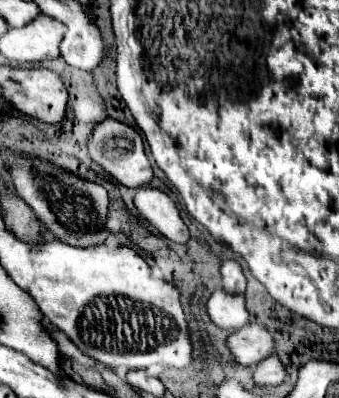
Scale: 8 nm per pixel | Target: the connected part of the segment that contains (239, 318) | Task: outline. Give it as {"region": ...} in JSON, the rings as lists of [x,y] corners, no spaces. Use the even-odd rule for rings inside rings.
{"region":[[[216,289],[212,297],[206,303],[210,319],[228,331],[236,331],[244,327],[250,319],[248,307],[246,307],[246,297],[242,293],[226,293],[224,289]]]}

